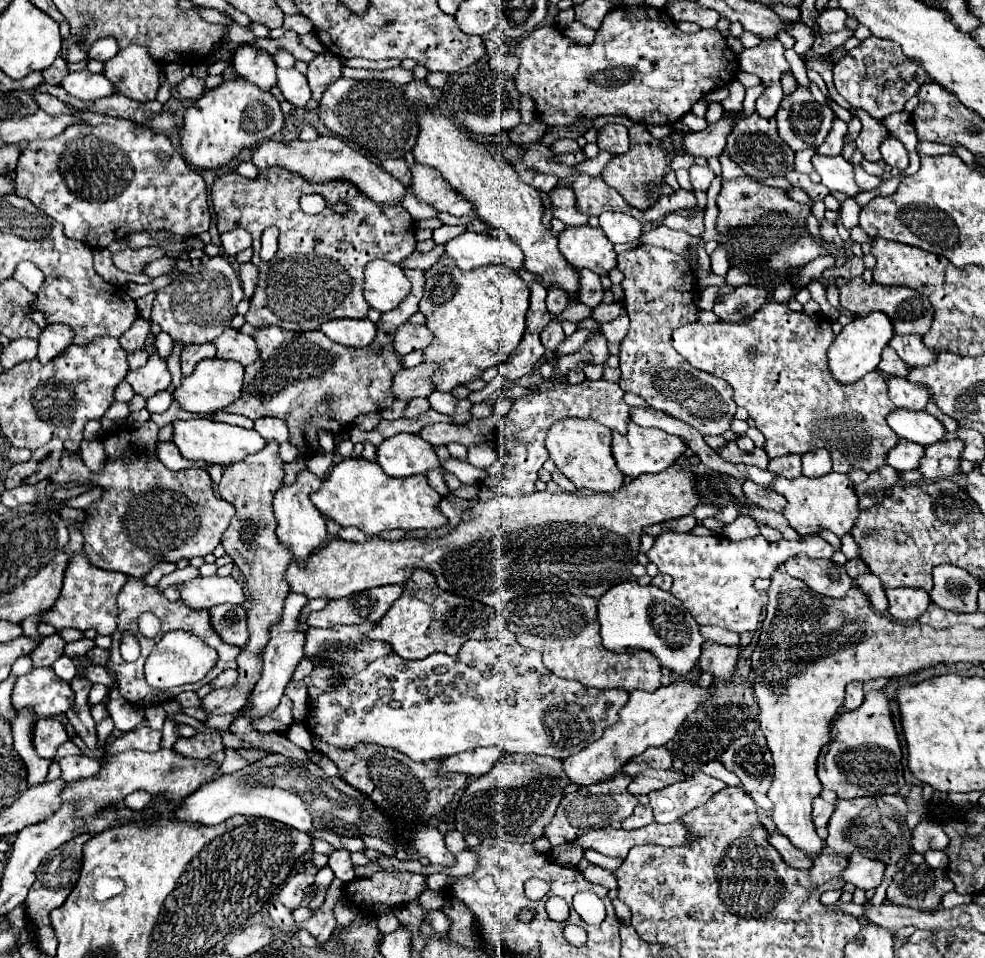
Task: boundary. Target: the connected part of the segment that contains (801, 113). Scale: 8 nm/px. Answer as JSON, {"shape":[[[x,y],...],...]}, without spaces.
{"shape":[[[799,84],[783,98],[775,118],[779,136],[791,146],[791,150],[799,152],[823,144],[835,114],[827,104],[813,102],[809,88]]]}

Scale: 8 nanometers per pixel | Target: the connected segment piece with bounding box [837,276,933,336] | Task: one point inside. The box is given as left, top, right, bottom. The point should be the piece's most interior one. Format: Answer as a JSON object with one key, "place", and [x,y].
{"place":[911,313]}

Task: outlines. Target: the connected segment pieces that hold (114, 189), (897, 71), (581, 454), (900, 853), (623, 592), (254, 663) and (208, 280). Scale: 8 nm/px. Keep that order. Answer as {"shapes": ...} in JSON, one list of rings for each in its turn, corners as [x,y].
{"shapes":[[[[31,92],[35,104],[49,116],[69,114],[79,122],[69,124],[59,136],[51,140],[29,142],[21,152],[15,170],[15,194],[31,200],[47,216],[65,226],[65,236],[87,244],[89,248],[107,248],[113,240],[123,240],[131,230],[167,230],[177,236],[189,238],[209,230],[211,214],[207,204],[205,180],[193,172],[183,160],[181,152],[167,136],[155,136],[147,128],[107,114],[93,114],[89,110],[71,110],[59,98],[45,92]]],[[[871,36],[863,40],[857,48],[847,52],[833,68],[837,92],[853,106],[863,108],[873,118],[883,120],[893,112],[901,112],[905,102],[917,94],[919,86],[925,82],[925,72],[915,62],[903,56],[899,44]]],[[[565,418],[555,422],[547,432],[547,450],[557,470],[567,476],[577,488],[589,488],[595,492],[615,492],[623,486],[623,472],[619,472],[611,454],[611,430],[581,418]]],[[[899,794],[893,796],[867,796],[853,800],[837,800],[835,812],[827,824],[827,846],[843,856],[863,852],[883,864],[897,864],[907,852],[911,852],[911,830],[905,822],[907,806]]],[[[623,582],[607,590],[599,598],[599,622],[603,646],[607,650],[649,650],[675,676],[687,676],[695,668],[701,654],[701,644],[705,642],[705,638],[699,634],[697,622],[685,612],[681,602],[669,592],[663,592],[651,584],[639,586],[637,582]]],[[[269,442],[263,450],[247,456],[247,460],[229,466],[223,472],[223,478],[219,482],[221,498],[227,500],[229,504],[235,506],[235,518],[231,520],[231,526],[223,534],[221,544],[225,546],[225,552],[233,558],[233,562],[239,566],[247,590],[249,590],[249,642],[243,648],[243,652],[237,658],[237,670],[239,670],[239,684],[237,688],[231,690],[213,690],[205,698],[201,698],[201,708],[207,712],[207,716],[219,716],[227,712],[239,712],[245,704],[247,692],[255,686],[259,680],[261,668],[263,668],[263,656],[261,652],[265,650],[269,642],[269,628],[279,620],[279,614],[283,610],[283,598],[287,596],[287,580],[285,572],[291,562],[291,552],[283,548],[275,536],[275,516],[273,516],[273,506],[271,500],[275,492],[281,488],[283,480],[283,462],[277,456],[277,442]]],[[[223,256],[203,260],[189,272],[181,272],[169,286],[157,290],[157,298],[151,308],[151,322],[155,322],[161,332],[167,332],[173,342],[183,348],[189,344],[213,342],[231,326],[237,314],[237,304],[245,298],[241,282],[233,272],[231,264]]]]}

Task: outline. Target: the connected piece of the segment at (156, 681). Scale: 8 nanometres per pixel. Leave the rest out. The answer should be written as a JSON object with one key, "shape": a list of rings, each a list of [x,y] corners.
{"shape":[[[183,630],[165,632],[161,640],[153,646],[145,662],[144,674],[147,682],[155,688],[185,686],[185,684],[193,684],[205,678],[205,674],[215,666],[215,662],[217,662],[217,652],[211,646],[203,644],[199,636],[183,632]]]}

